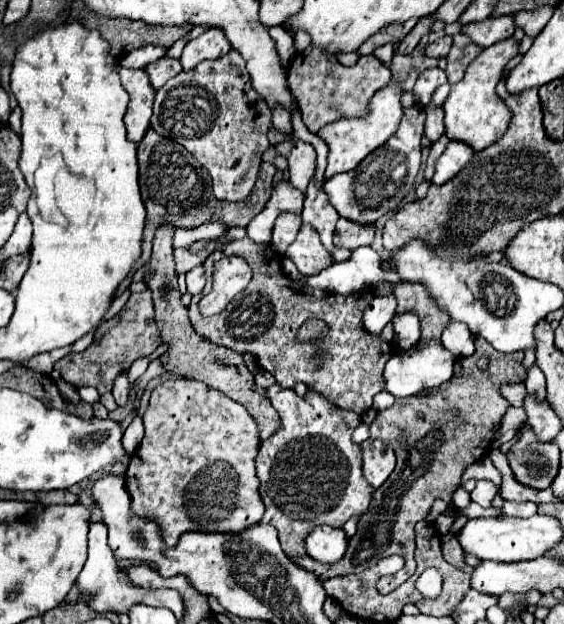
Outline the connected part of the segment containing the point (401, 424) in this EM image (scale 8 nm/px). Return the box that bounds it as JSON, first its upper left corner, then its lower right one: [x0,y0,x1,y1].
[292,337,527,595]

